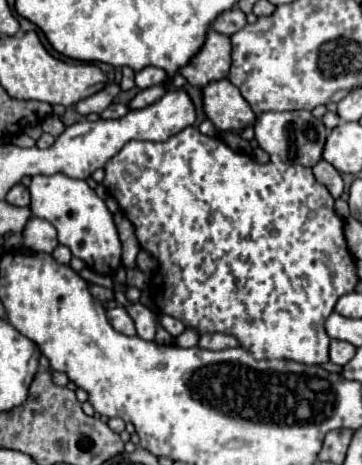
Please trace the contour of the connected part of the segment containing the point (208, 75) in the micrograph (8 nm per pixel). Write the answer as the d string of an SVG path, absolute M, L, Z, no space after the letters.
M207 30L201 50L189 60L187 66L179 68L179 74L187 78L191 86L203 88L211 80L227 76L231 66L231 40L225 34Z

